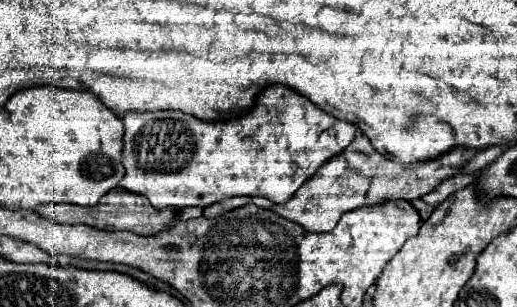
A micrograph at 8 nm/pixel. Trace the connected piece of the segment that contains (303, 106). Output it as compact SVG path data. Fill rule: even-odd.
M269 85L257 95L251 111L229 121L201 121L181 111L153 111L127 113L123 117L123 125L123 167L127 173L121 187L143 195L157 209L181 209L187 205L207 207L235 195L259 195L267 197L271 203L285 203L307 179L317 173L321 165L341 153L357 135L357 127L353 127L353 123L321 111L307 97L285 85ZM151 171L157 173L157 177L149 177Z

